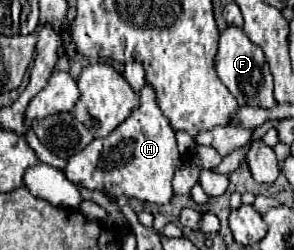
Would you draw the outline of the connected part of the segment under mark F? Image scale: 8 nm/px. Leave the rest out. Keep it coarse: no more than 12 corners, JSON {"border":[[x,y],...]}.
{"border":[[242,28],[220,34],[214,68],[240,106],[274,106],[264,52]]}

